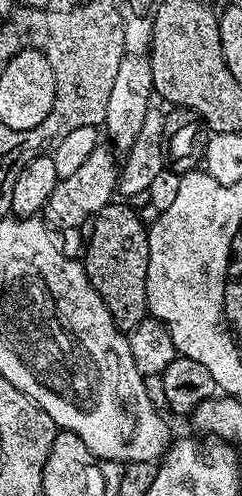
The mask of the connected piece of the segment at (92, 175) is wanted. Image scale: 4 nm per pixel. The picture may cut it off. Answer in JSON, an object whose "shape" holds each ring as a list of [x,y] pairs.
{"shape":[[[100,144],[94,149],[92,156],[88,156],[88,160],[84,160],[84,165],[77,172],[72,172],[72,176],[67,178],[58,179],[52,196],[48,196],[44,218],[55,231],[58,229],[62,233],[61,241],[63,243],[78,241],[81,243],[84,231],[93,223],[100,208],[107,206],[113,199],[117,191],[120,169],[115,155],[117,156],[117,153],[109,145]]]}

